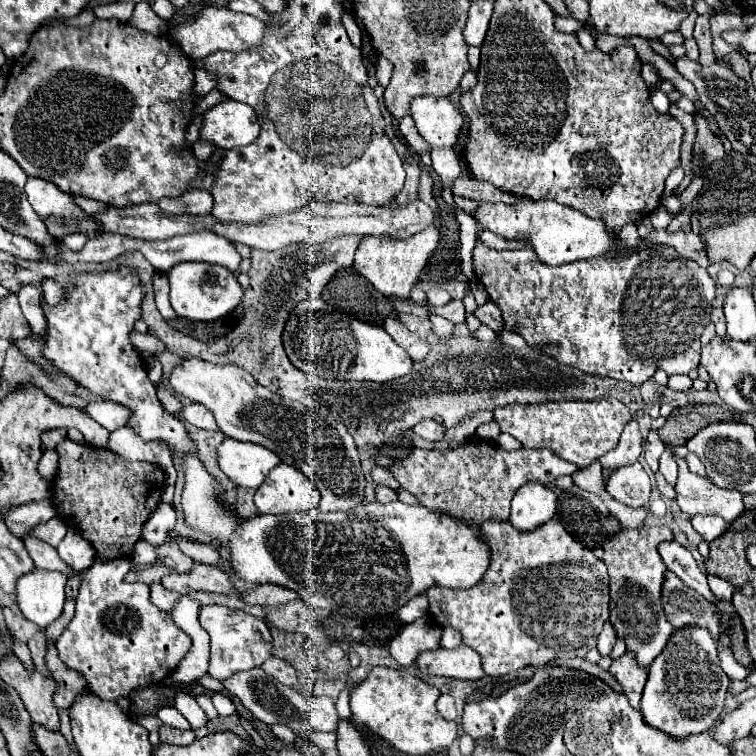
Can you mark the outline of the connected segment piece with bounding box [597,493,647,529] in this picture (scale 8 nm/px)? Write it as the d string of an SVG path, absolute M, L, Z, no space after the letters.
M597 493L601 499L603 499L603 503L611 509L611 515L615 517L615 519L619 519L619 523L623 525L623 527L643 527L643 521L645 521L645 517L647 517L647 511L641 507L641 509L629 509L629 507L625 507L625 505L619 505L617 501L613 501L613 499L609 499L605 493Z

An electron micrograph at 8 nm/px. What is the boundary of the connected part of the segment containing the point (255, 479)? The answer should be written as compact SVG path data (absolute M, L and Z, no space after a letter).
M225 437L225 441L217 447L219 467L221 471L239 487L257 489L267 473L279 465L279 457L265 449L263 445L243 443Z

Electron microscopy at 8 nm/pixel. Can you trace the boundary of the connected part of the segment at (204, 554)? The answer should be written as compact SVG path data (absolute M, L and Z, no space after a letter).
M174 529L169 530L169 537L176 538L181 551L192 558L195 562L203 562L216 565L220 561L219 554L210 543L191 543L180 538L179 533Z

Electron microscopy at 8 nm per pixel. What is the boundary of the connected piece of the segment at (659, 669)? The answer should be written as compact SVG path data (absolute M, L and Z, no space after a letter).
M683 627L669 639L665 651L651 663L641 697L643 721L671 737L685 739L707 731L723 711L729 677L721 671L717 645L703 627Z

